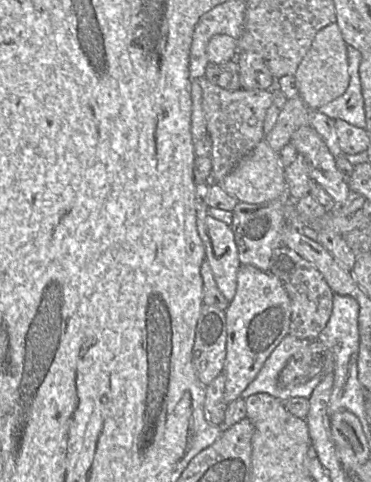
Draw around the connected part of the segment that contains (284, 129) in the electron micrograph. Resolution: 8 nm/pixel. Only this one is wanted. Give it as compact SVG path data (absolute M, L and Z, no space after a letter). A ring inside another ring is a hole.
M300 96L288 99L281 110L273 129L265 136L265 141L279 152L287 145L293 133L302 126L309 125L309 109Z

